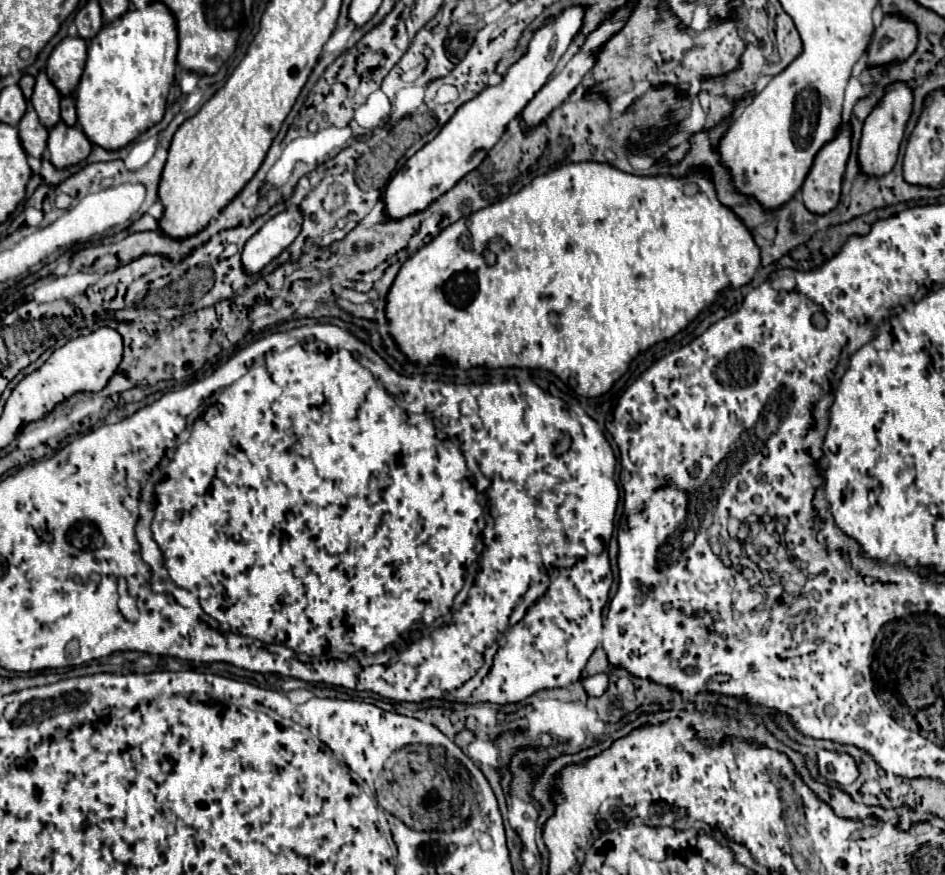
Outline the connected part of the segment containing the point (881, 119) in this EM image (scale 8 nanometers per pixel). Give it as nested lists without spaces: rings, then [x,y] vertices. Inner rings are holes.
[[[892,84],[884,96],[884,100],[878,104],[878,108],[872,110],[872,114],[864,122],[862,130],[862,140],[860,140],[860,150],[858,150],[858,160],[862,164],[862,170],[870,176],[882,176],[890,172],[890,168],[896,162],[898,148],[904,136],[906,122],[910,118],[910,108],[912,108],[912,96],[910,88],[906,84]]]

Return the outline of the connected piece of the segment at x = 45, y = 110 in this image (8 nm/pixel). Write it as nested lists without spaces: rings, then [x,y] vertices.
[[[44,68],[36,76],[36,88],[34,88],[34,96],[32,96],[32,106],[38,112],[42,124],[46,124],[48,130],[60,120],[60,92],[50,82],[50,78],[48,78]]]

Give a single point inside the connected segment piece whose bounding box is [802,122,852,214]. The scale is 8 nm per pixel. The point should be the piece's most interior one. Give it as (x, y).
(821, 189)

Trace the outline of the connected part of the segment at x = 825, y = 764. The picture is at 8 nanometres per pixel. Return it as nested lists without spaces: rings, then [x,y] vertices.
[[[828,750],[818,752],[818,772],[824,782],[848,786],[858,778],[858,768],[848,754],[836,754]]]

